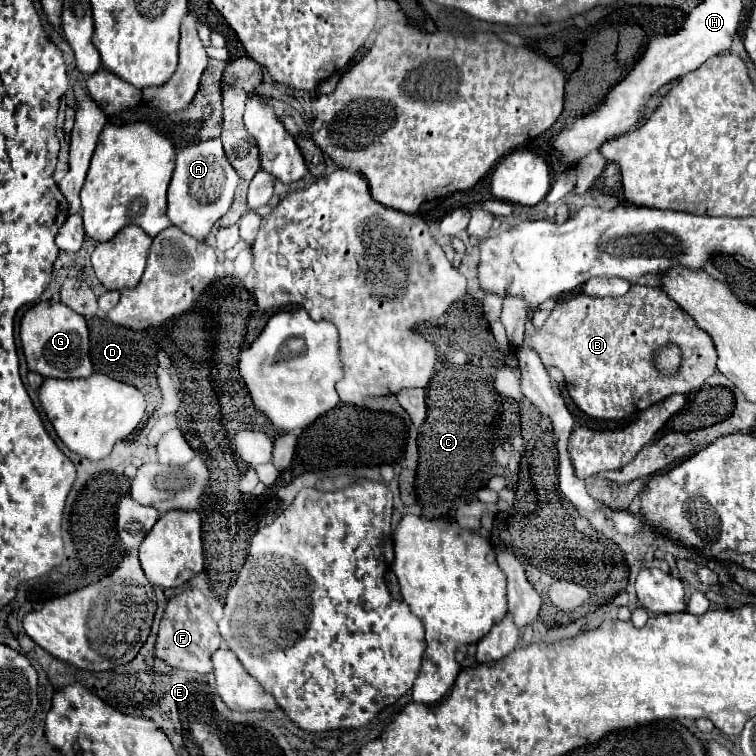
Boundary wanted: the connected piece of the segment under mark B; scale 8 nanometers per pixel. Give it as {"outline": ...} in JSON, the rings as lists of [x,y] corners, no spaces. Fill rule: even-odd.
{"outline":[[[634,284],[620,298],[592,298],[586,294],[578,294],[566,302],[558,302],[540,328],[530,330],[528,324],[522,346],[532,348],[540,356],[544,366],[554,366],[562,370],[566,376],[568,394],[576,402],[576,406],[588,416],[600,420],[628,418],[630,414],[640,412],[670,394],[688,394],[699,390],[706,378],[716,372],[716,348],[712,344],[712,338],[704,330],[700,330],[692,316],[688,316],[660,288],[648,288],[638,284]],[[668,342],[678,344],[684,356],[682,368],[674,378],[664,378],[652,368],[652,352]]]}

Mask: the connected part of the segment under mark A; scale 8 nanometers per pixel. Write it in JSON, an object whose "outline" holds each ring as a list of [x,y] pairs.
{"outline":[[[212,138],[176,154],[176,170],[168,188],[168,218],[186,234],[204,240],[212,226],[228,212],[238,184],[238,174],[228,162],[220,138]]]}

